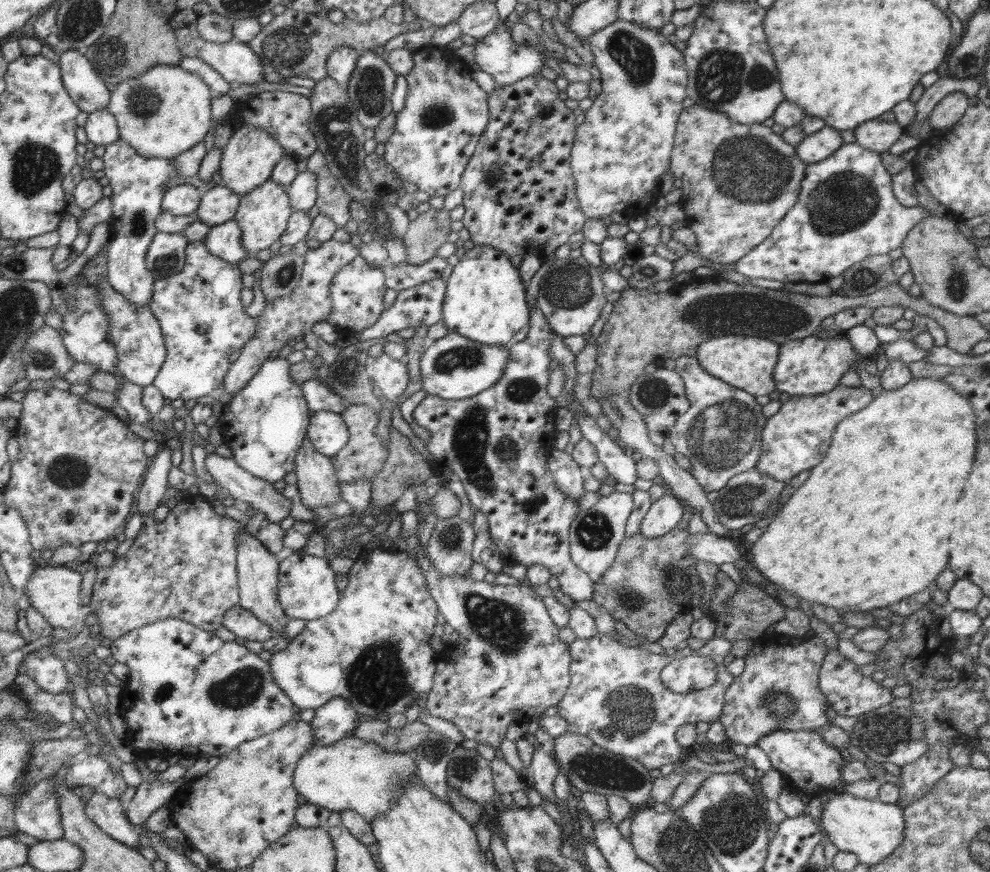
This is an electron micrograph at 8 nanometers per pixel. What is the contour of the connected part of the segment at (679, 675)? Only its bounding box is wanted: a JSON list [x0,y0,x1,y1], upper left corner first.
[660,656,716,693]

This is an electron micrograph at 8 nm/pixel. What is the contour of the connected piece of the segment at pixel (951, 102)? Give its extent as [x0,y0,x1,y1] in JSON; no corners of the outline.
[930,92,968,131]

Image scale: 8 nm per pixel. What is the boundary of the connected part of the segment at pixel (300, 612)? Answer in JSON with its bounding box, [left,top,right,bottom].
[278,552,339,620]

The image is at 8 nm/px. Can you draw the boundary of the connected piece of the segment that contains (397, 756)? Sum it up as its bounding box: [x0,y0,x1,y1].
[293,736,418,821]

